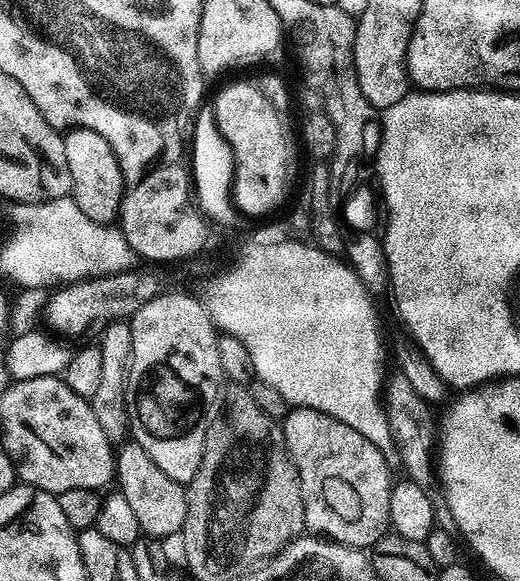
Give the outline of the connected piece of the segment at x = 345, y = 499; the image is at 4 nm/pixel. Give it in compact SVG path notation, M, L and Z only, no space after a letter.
M308 405L294 406L283 420L283 430L289 456L299 473L306 532L310 536L324 537L345 547L372 548L390 530L389 510L394 480L389 479L391 468L383 453L379 453L379 449L375 449L367 437L355 433L351 425L343 425L343 421L335 421L335 417L327 417L327 413L319 413Z

